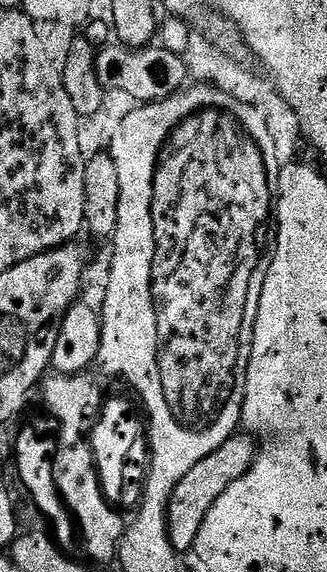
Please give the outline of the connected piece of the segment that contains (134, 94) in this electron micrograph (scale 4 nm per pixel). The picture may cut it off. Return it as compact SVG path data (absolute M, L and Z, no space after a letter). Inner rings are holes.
M150 45L146 49L129 49L126 46L104 46L97 56L97 77L101 85L111 91L121 91L138 104L155 104L164 101L186 88L191 81L188 69L180 54Z

